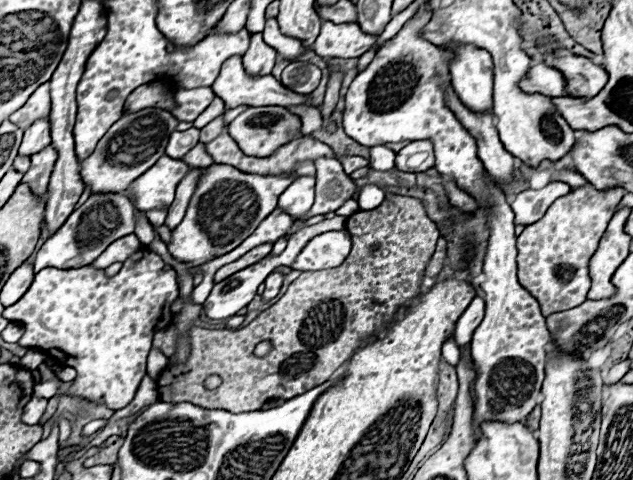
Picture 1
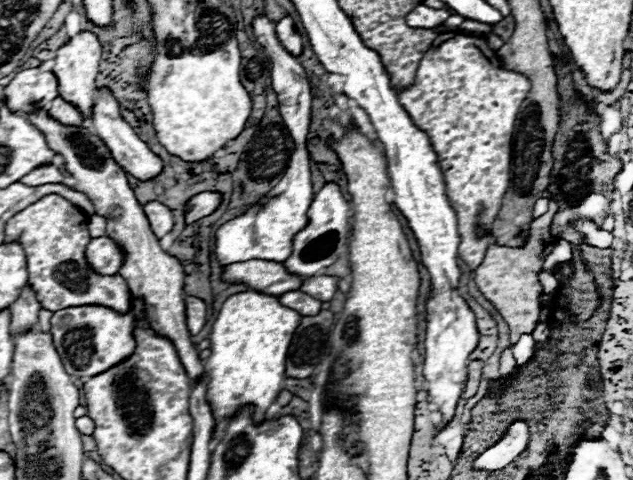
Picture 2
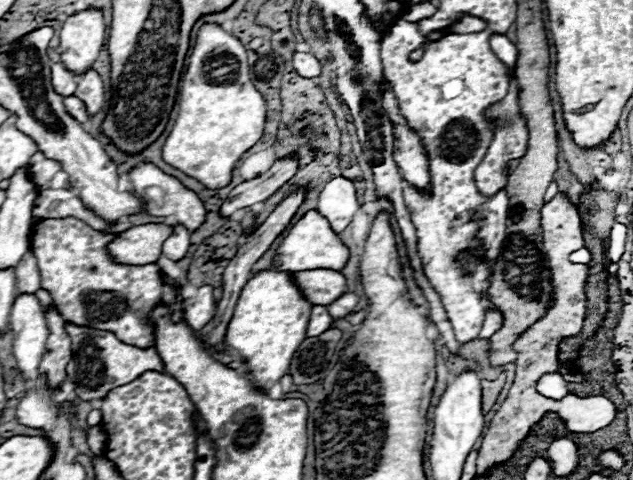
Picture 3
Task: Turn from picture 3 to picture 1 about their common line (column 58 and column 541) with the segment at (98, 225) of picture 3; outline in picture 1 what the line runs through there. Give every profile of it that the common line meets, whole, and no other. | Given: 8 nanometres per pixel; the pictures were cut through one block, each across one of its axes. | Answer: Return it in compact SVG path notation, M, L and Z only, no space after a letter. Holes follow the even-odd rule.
M550 182L546 188L540 190L524 190L512 200L512 210L516 214L516 224L532 224L540 220L550 204L558 200L560 196L566 196L570 192L570 186L564 182Z

